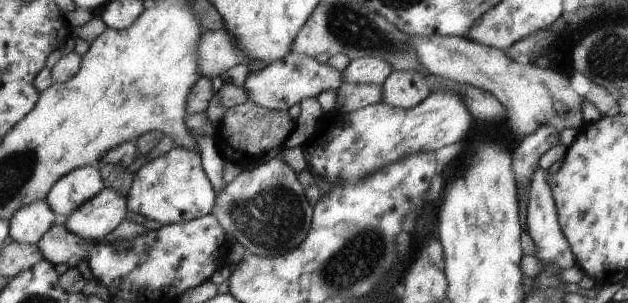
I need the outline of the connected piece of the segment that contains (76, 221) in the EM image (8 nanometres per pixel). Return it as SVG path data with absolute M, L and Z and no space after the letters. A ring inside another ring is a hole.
M105 187L83 206L61 219L63 229L82 240L101 240L107 233L119 232L128 213L126 199Z

